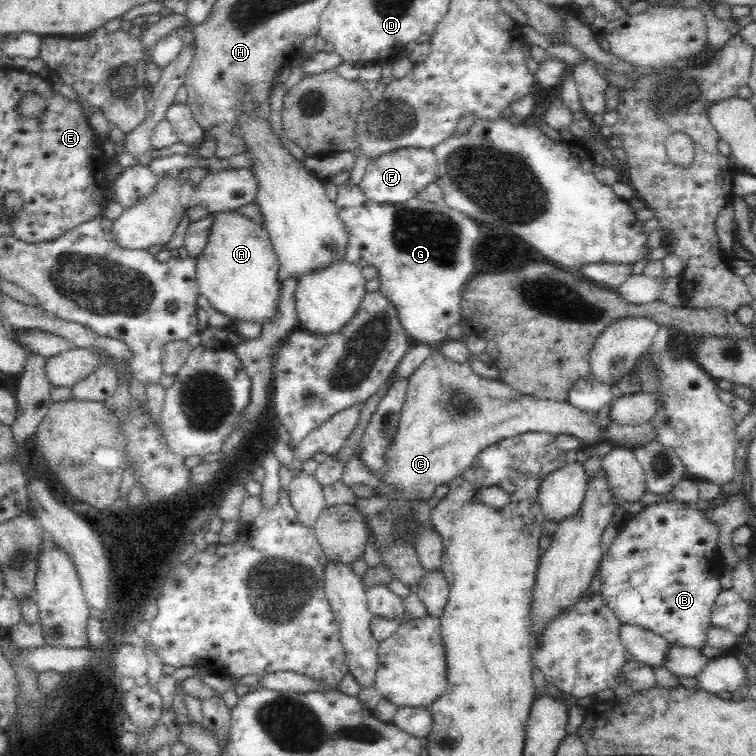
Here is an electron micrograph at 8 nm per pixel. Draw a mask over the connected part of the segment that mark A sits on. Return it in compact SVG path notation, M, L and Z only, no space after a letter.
M238 211L216 213L213 216L208 242L201 254L196 257L195 271L199 294L205 296L214 309L233 320L232 328L235 327L235 319L266 324L276 316L278 308L277 298L281 285L277 279L278 267L278 255L274 252L265 226L254 223L252 219Z

